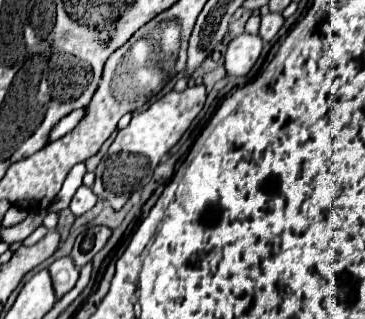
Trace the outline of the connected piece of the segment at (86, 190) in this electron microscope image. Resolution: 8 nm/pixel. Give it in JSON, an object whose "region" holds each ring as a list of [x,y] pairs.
{"region":[[[81,186],[81,188],[75,192],[69,208],[71,208],[71,212],[73,212],[75,216],[81,216],[81,214],[85,214],[87,210],[91,210],[91,208],[95,206],[95,202],[97,202],[97,196],[93,194],[93,190],[91,190],[89,186]]]}

